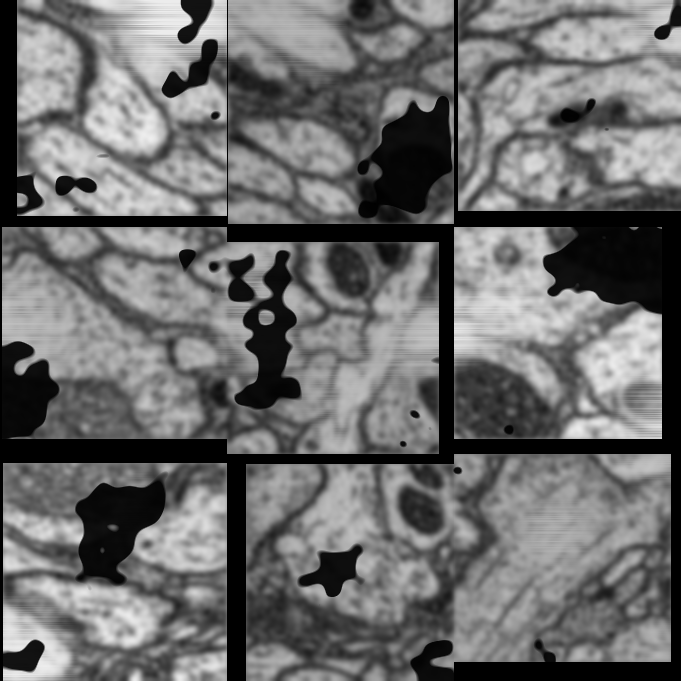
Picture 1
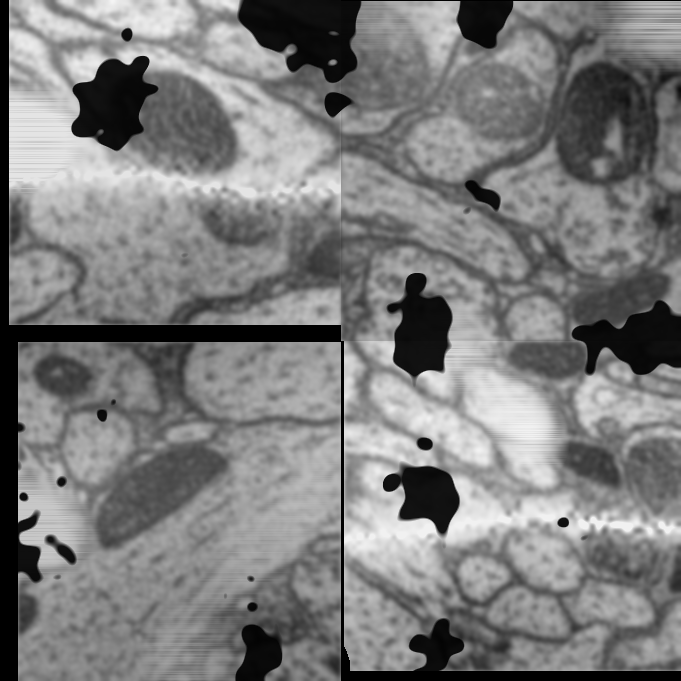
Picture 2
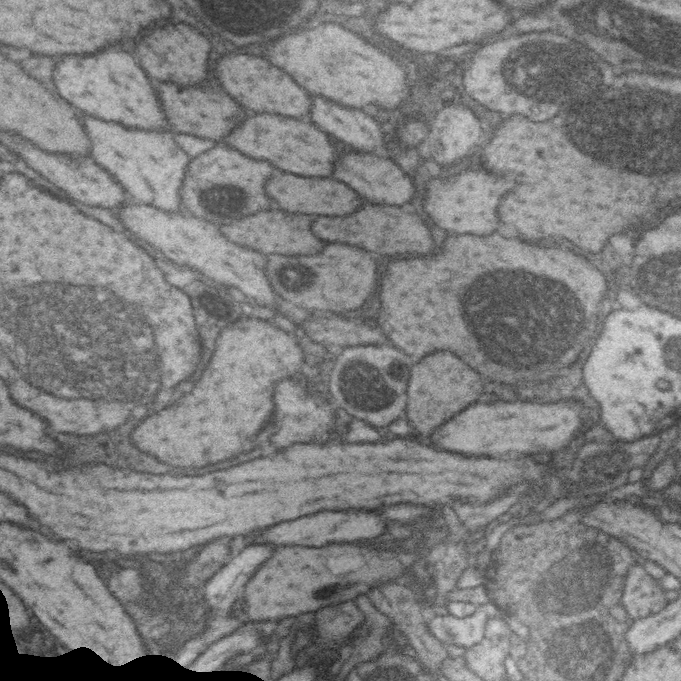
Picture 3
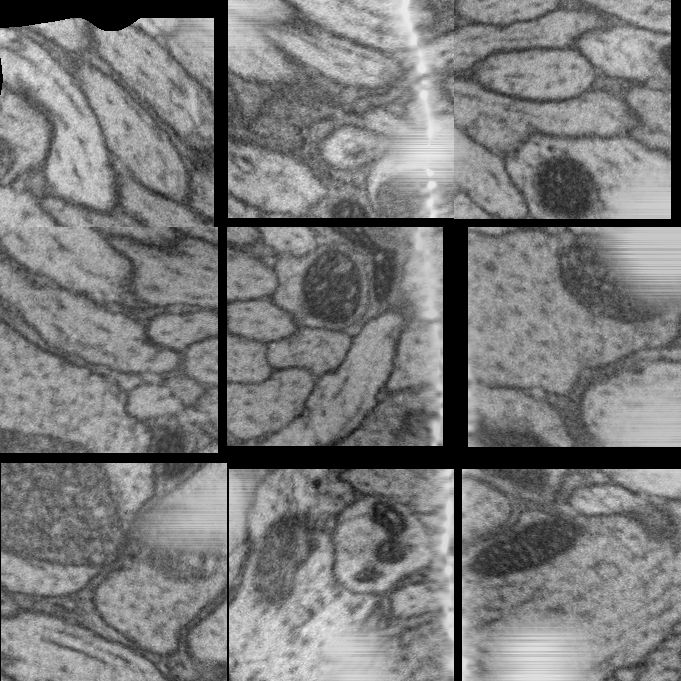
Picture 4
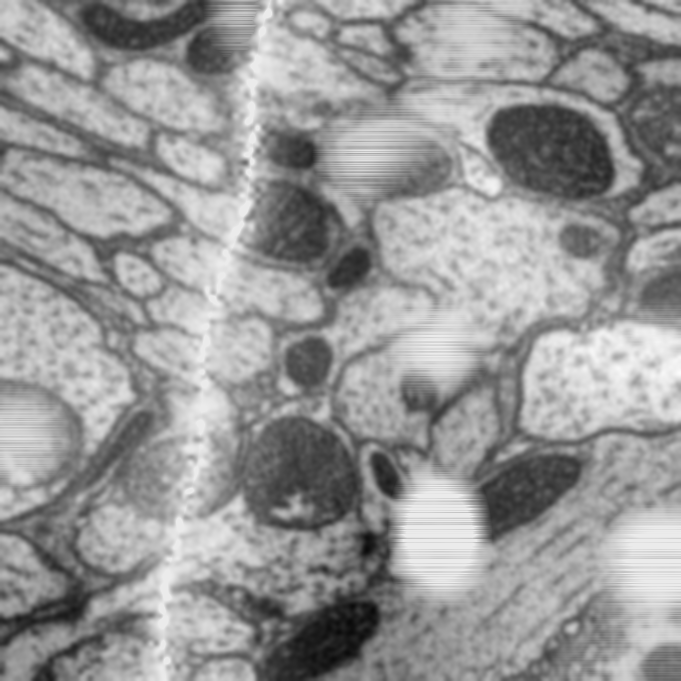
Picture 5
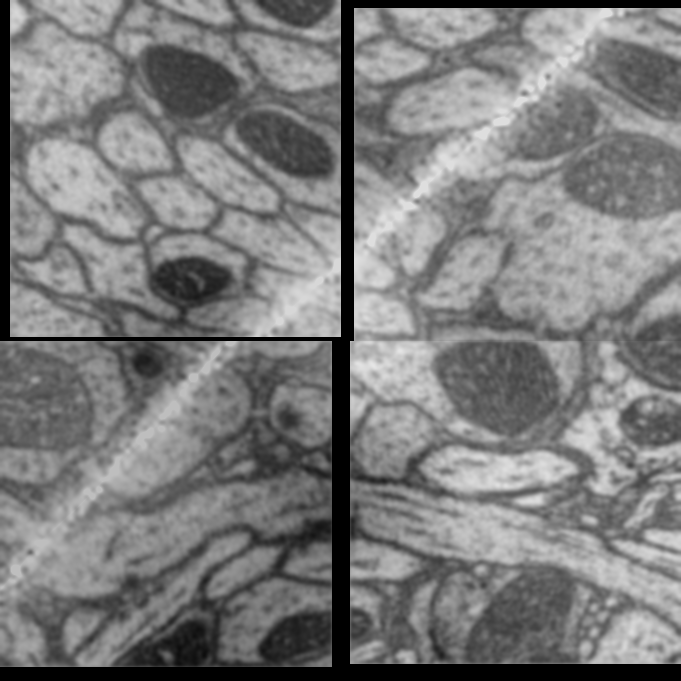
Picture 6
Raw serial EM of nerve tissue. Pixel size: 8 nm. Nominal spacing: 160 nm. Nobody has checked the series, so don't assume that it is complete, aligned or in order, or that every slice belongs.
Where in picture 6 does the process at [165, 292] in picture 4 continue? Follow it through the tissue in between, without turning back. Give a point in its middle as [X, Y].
[280, 244]

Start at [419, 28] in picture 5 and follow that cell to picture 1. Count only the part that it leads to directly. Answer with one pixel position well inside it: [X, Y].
[592, 39]

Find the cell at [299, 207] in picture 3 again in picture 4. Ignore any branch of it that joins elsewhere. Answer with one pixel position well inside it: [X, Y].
[257, 318]

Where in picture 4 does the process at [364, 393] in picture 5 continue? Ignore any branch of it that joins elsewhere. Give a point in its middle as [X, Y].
[524, 440]

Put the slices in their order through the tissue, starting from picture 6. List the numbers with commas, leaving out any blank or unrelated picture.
6, 3, 1, 4, 2, 5

